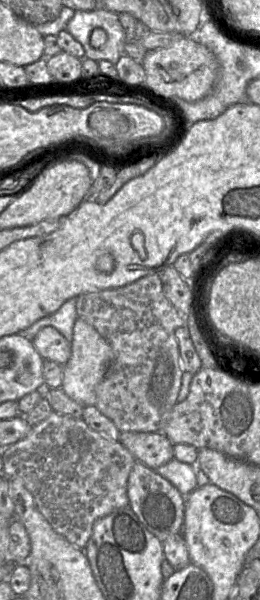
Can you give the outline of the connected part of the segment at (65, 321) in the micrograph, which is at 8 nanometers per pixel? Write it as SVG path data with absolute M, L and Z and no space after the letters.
M73 297L68 299L56 312L51 315L45 316L28 328L18 332L17 334L33 340L37 333L47 326L55 327L63 336L72 343L73 329L75 321L77 320L77 298Z

